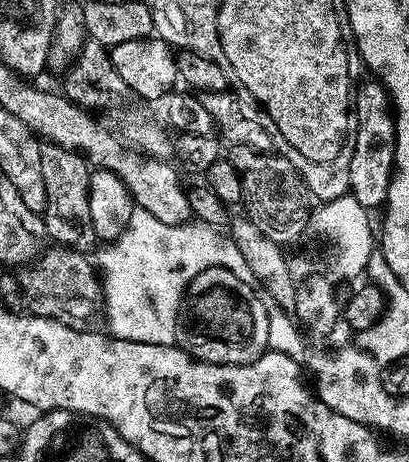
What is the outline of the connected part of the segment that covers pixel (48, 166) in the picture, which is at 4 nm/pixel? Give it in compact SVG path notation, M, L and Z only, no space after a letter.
M42 143L40 173L44 173L44 193L48 193L44 212L46 233L59 247L71 247L83 253L90 253L90 250L95 250L94 243L99 242L98 234L92 229L92 212L88 209L91 170L91 164L77 151L65 151L55 143Z

